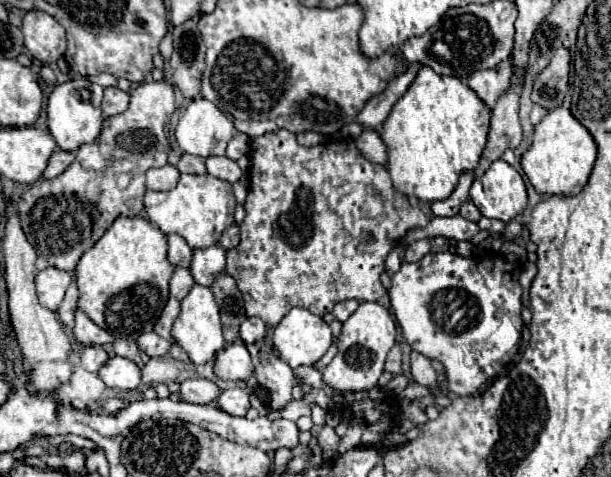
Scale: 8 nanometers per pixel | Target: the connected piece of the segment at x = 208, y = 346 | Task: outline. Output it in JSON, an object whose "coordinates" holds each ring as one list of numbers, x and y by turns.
{"coordinates":[[195,283,191,287,189,295,181,303,181,313,173,325,173,339,189,353,189,357,195,365,213,359,217,355,217,351,221,351,225,347,223,333,221,333,221,321,219,321,219,305,215,303,211,287,203,287,199,283]]}

